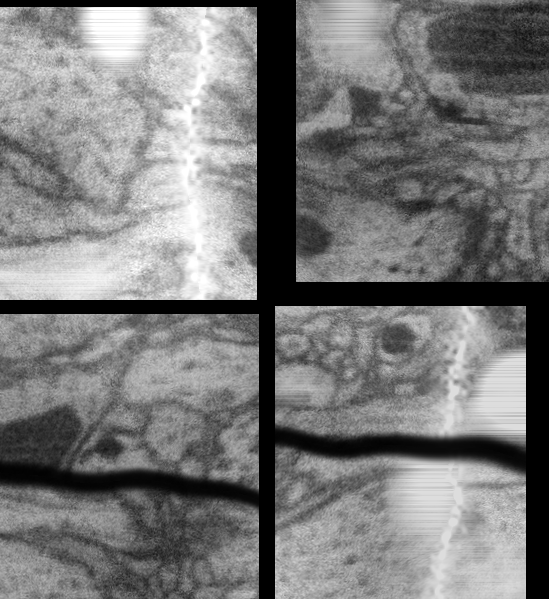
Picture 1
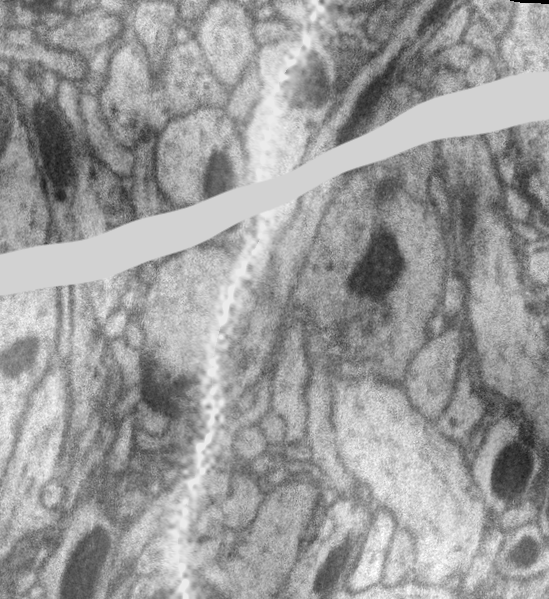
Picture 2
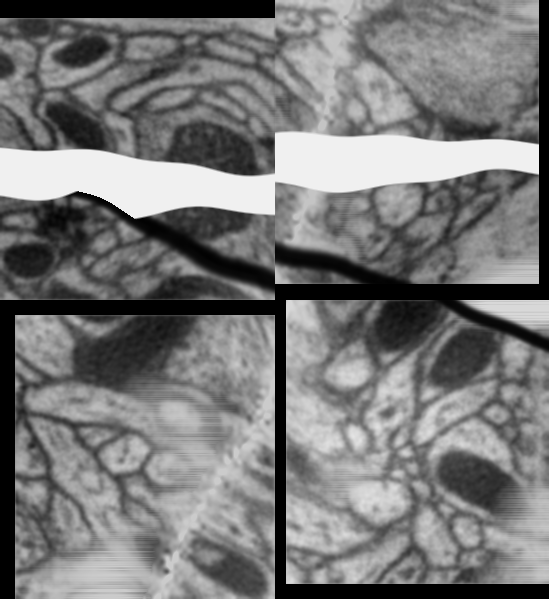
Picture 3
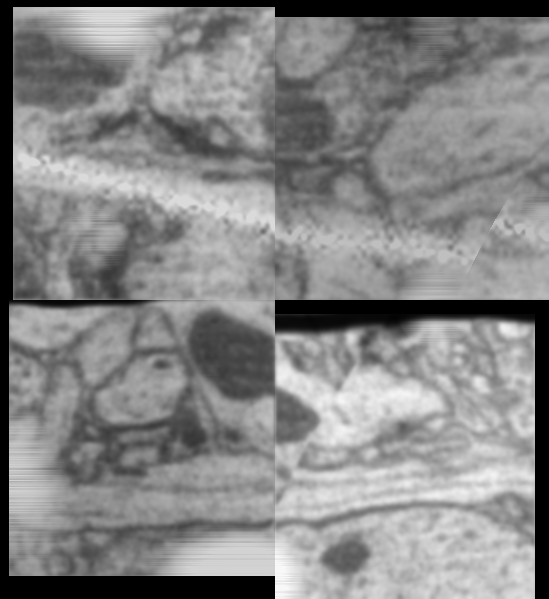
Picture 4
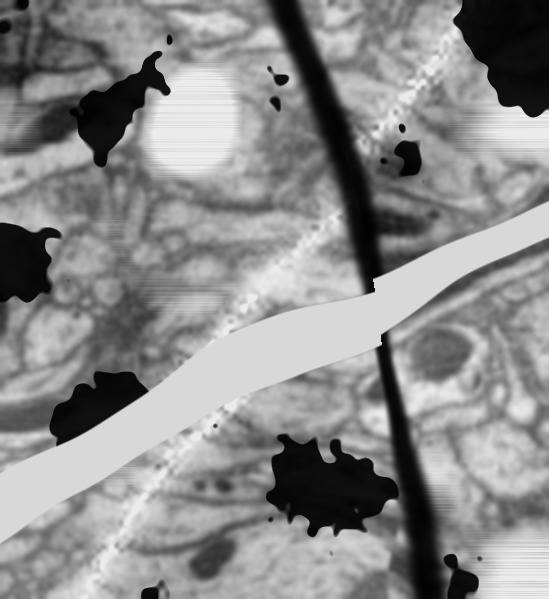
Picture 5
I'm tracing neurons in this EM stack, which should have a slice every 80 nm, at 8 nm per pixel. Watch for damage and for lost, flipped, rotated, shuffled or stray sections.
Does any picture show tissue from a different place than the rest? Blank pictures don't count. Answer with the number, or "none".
3

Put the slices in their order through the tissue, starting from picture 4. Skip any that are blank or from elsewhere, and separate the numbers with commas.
4, 1, 2, 5

